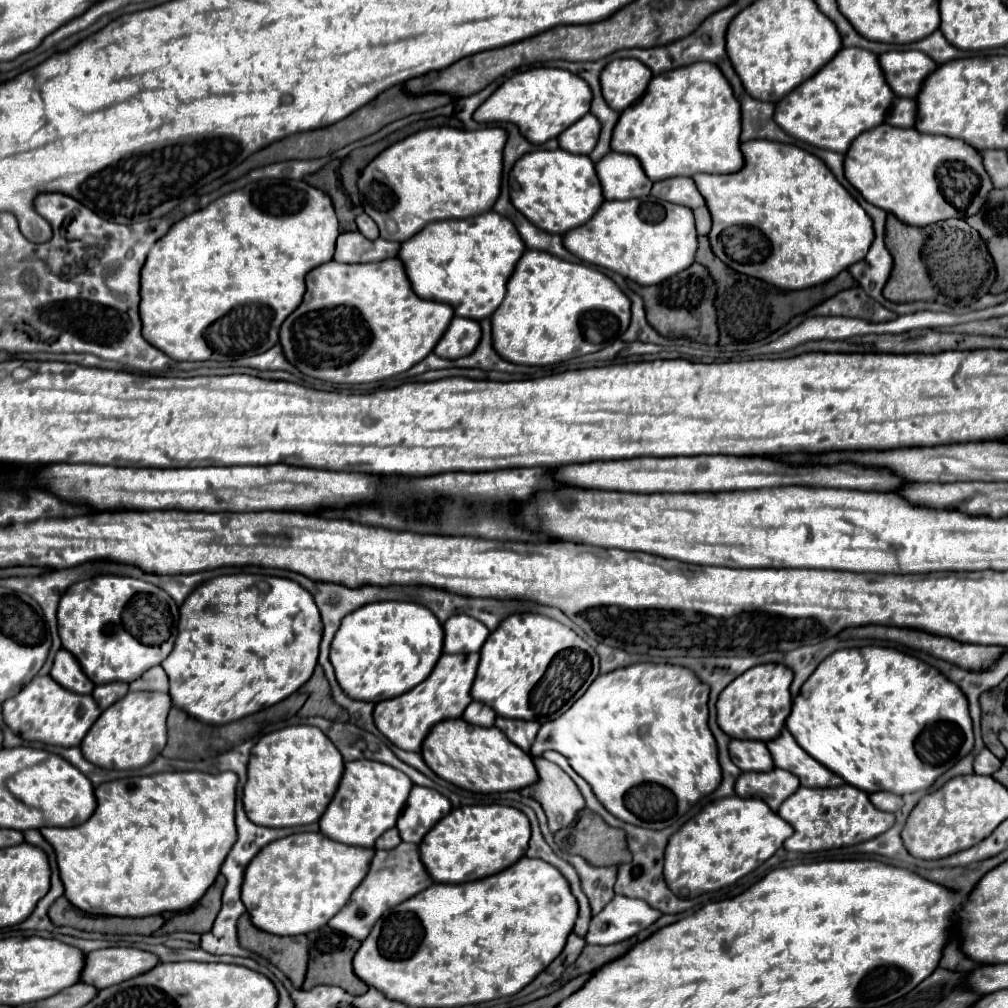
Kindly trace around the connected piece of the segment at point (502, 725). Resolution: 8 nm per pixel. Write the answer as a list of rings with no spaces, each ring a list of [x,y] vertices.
[[[498,717],[496,723],[494,723],[512,743],[516,743],[520,749],[524,749],[526,753],[530,751],[532,743],[534,743],[534,737],[540,729],[540,723],[536,721],[518,721],[518,719],[504,719],[504,717]]]

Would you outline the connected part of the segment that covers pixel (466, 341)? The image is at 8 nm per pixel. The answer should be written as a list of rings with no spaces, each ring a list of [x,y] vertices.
[[[454,317],[450,321],[446,333],[434,347],[434,353],[444,359],[458,359],[458,357],[472,353],[472,349],[476,349],[478,341],[480,341],[480,325],[476,321],[468,321],[464,317]]]

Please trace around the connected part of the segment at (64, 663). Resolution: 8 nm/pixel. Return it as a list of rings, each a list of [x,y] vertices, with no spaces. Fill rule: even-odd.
[[[66,649],[58,651],[58,655],[54,659],[54,667],[52,667],[52,677],[62,687],[66,687],[68,691],[74,691],[74,693],[90,695],[94,691],[94,683],[86,677],[86,673],[82,671],[76,657],[72,653],[68,653]]]

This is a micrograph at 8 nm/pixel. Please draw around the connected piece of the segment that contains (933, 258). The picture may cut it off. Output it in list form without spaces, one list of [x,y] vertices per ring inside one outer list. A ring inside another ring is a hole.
[[[888,215],[886,219],[886,237],[884,243],[888,247],[888,251],[896,253],[896,245],[898,245],[898,255],[902,257],[902,263],[898,259],[896,269],[892,269],[892,281],[888,279],[888,283],[884,285],[884,297],[888,301],[894,303],[908,303],[908,301],[916,301],[914,295],[918,297],[928,297],[928,301],[938,301],[950,307],[962,307],[968,303],[974,303],[978,297],[982,297],[984,293],[988,293],[992,281],[996,279],[996,269],[994,269],[994,261],[984,245],[984,241],[980,239],[980,235],[962,219],[946,219],[946,221],[938,221],[934,225],[926,225],[926,227],[908,227],[908,237],[904,241],[904,223],[900,223],[894,215]]]

